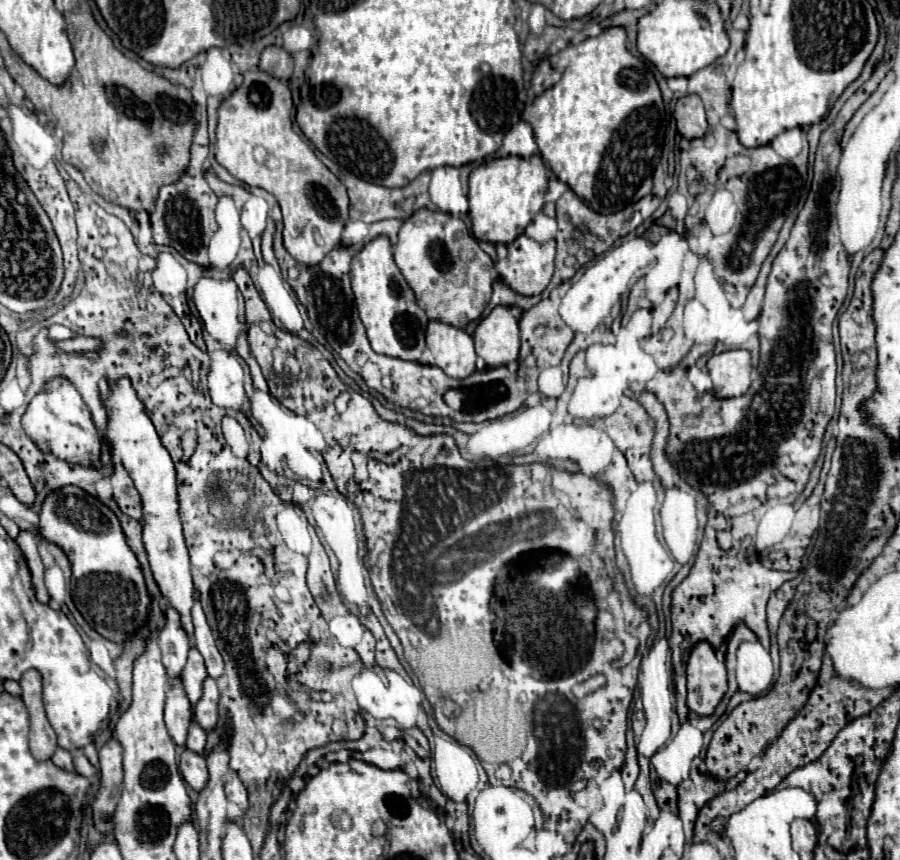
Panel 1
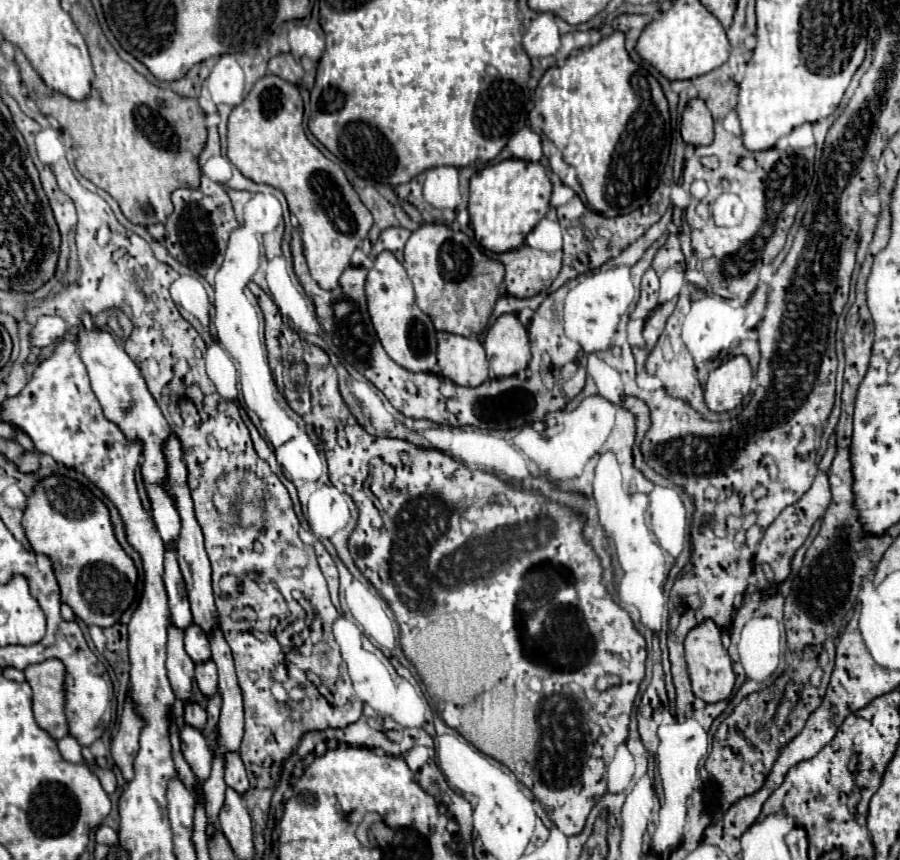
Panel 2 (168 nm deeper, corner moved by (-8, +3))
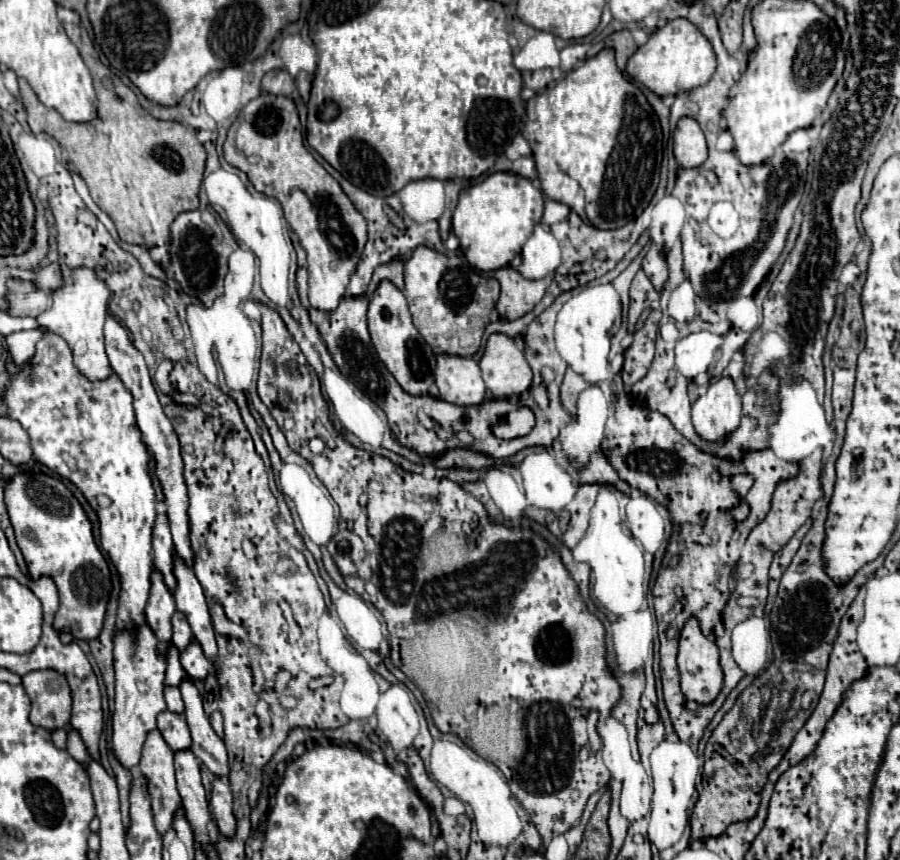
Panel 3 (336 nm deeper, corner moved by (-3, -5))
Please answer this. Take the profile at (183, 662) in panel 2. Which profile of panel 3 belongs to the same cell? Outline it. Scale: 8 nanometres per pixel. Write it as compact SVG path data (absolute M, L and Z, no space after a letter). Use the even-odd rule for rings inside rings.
M153 567L149 599L145 607L145 619L149 627L155 631L155 635L159 637L161 653L167 653L167 647L171 643L171 613L173 611L175 611L173 593L163 583L163 575Z

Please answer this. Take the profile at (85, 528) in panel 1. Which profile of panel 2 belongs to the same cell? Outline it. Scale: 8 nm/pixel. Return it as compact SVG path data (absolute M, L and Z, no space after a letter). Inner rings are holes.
M66 475L42 479L28 497L22 527L32 549L52 561L62 603L70 605L86 625L112 627L132 599L138 599L138 569L114 535L108 507L82 483Z

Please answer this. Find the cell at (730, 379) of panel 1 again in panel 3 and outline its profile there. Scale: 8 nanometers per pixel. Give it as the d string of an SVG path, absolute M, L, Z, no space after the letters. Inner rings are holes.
M729 377L719 379L693 403L691 421L703 441L721 441L737 431L741 421L741 395Z

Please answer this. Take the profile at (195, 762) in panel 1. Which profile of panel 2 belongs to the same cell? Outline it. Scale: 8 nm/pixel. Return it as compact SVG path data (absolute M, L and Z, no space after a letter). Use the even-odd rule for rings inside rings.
M184 727L180 731L180 741L182 741L182 753L184 759L188 761L188 765L192 767L194 775L198 777L198 781L206 781L210 775L210 765L212 765L212 753L206 745L206 739L200 731L192 729L192 727Z

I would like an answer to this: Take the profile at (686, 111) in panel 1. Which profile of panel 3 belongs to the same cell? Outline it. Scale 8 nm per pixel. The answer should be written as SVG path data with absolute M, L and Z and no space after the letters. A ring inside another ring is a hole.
M683 117L677 123L673 135L673 155L679 167L693 169L705 163L707 159L707 143L699 123L691 117Z

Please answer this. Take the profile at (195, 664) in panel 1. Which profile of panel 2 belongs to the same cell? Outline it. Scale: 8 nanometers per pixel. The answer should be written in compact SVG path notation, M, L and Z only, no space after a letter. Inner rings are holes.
M192 625L192 629L184 633L184 645L186 645L186 653L194 663L206 663L212 659L208 637L198 625Z

